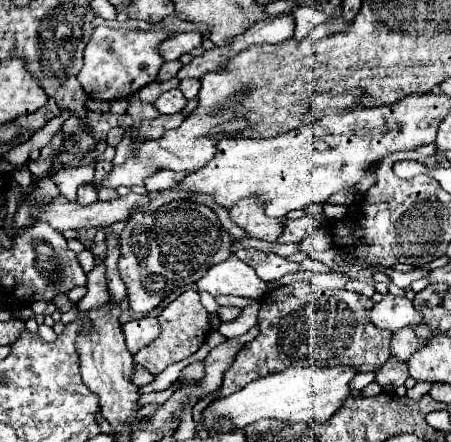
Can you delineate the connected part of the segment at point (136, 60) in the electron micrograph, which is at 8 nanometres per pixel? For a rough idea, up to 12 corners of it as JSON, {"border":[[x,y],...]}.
{"border":[[99,26],[77,74],[93,100],[155,82],[177,32]]}

